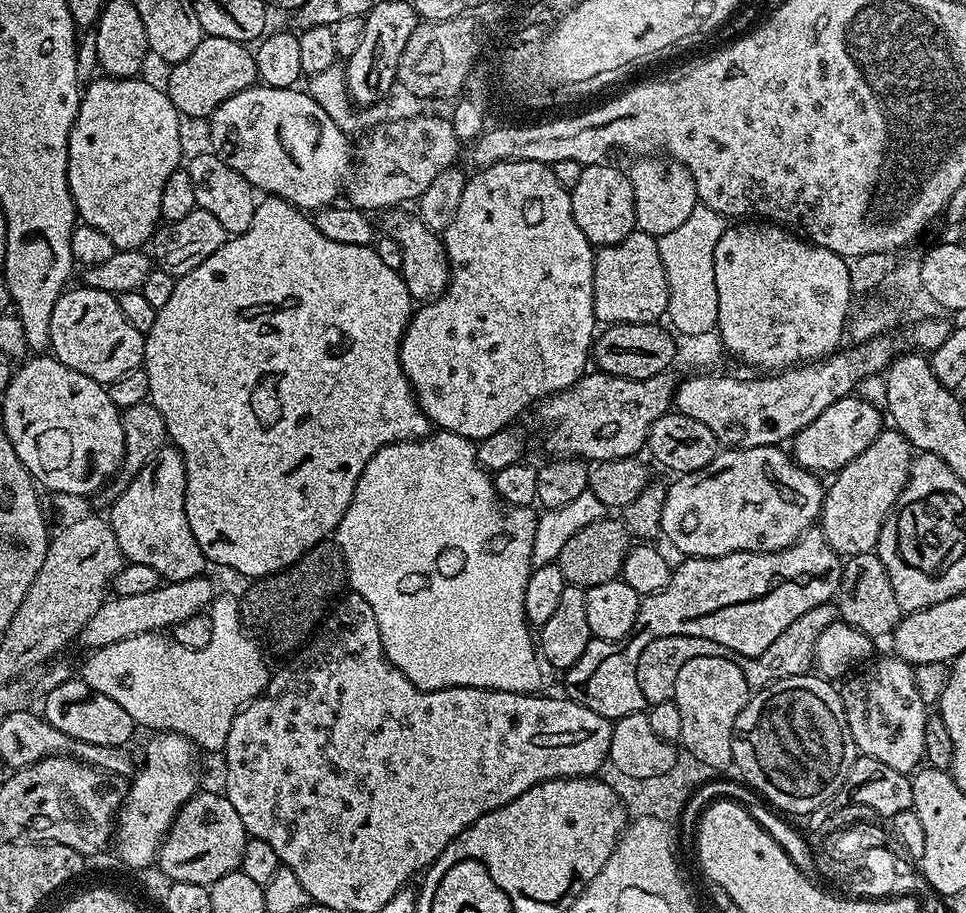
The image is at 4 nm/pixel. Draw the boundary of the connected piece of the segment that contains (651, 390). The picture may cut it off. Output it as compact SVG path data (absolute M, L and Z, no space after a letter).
M592 370L564 392L547 396L538 405L545 450L556 458L579 458L585 462L636 456L639 448L641 451L648 443L650 426L673 407L678 383L674 373L669 370L645 380L627 380Z

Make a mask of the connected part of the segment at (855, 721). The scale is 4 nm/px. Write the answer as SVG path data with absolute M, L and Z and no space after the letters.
M889 654L881 660L873 659L867 666L849 675L843 681L844 688L842 684L839 689L844 703L846 722L850 726L850 734L856 743L857 753L861 756L878 758L878 762L886 762L886 766L891 766L892 769L905 774L915 773L925 759L926 722L930 715L929 709L924 709L924 700L920 697L919 686L916 685L916 672L917 669L913 665L906 663L895 654Z

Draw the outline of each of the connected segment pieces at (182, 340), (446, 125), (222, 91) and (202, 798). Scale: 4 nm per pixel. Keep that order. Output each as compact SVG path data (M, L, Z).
M265 195L256 205L254 222L250 222L250 226L243 234L225 239L223 246L214 250L214 254L210 254L210 258L206 258L206 262L202 262L202 266L194 266L194 270L190 270L186 275L177 279L174 294L170 294L166 306L156 309L154 326L150 326L150 330L144 337L142 367L146 378L150 378L148 400L162 414L162 418L166 422L171 447L180 451L180 457L186 466L186 518L190 522L190 530L194 530L194 538L202 550L205 561L212 563L213 560L214 563L221 564L224 568L233 568L238 575L248 576L247 578L273 576L276 572L289 568L294 562L298 562L298 558L302 558L302 554L306 554L306 550L310 550L321 540L331 537L342 522L342 518L354 498L354 490L358 486L358 478L362 474L362 470L366 470L366 462L370 462L370 458L374 458L376 451L385 448L388 444L397 444L403 440L422 440L430 432L430 421L426 418L424 411L420 409L420 404L416 401L416 393L412 390L412 383L406 378L400 361L400 343L404 337L404 331L408 329L408 323L412 321L414 311L414 301L404 277L400 275L399 271L390 269L382 262L375 247L367 244L330 242L330 238L326 238L326 234L317 230L315 223L309 217L307 220L304 216L307 215L301 209L295 208L290 201L284 200L280 196Z
M404 116L401 120L392 120L389 124L380 124L361 142L360 148L358 144L358 167L355 169L354 175L351 177L350 183L346 188L346 200L348 196L347 203L353 208L358 208L372 214L375 213L375 208L380 208L379 210L390 210L395 206L407 205L404 204L407 200L412 200L412 202L419 201L420 195L430 186L430 182L432 182L434 178L437 178L438 174L442 174L447 168L451 168L457 163L456 155L459 154L460 147L462 147L462 141L455 136L451 119L448 118L444 118L443 120L440 116Z
M207 34L198 42L190 58L171 65L167 71L166 91L170 102L174 102L181 117L193 116L200 121L211 116L215 108L226 102L226 98L234 98L234 94L253 87L258 80L256 58L247 43Z
M197 791L195 796L190 797L181 806L170 830L164 836L164 841L160 843L158 868L169 876L167 878L169 881L194 882L211 886L214 882L218 882L218 878L237 871L242 862L242 850L250 837L242 826L242 818L238 818L238 810L234 810L234 806L230 806L228 797L219 791L216 791L217 793L204 791Z

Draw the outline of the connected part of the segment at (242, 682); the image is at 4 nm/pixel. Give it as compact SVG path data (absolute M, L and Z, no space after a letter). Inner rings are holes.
M217 595L210 605L212 612L212 633L208 636L208 645L195 652L192 648L183 648L159 631L138 633L122 641L116 641L105 648L97 648L84 664L82 679L98 694L114 698L126 714L141 729L152 728L153 733L177 732L192 741L197 749L219 753L230 734L234 718L250 701L262 695L270 679L270 667L264 661L260 648L251 640L249 629L240 619L240 605L237 597Z

